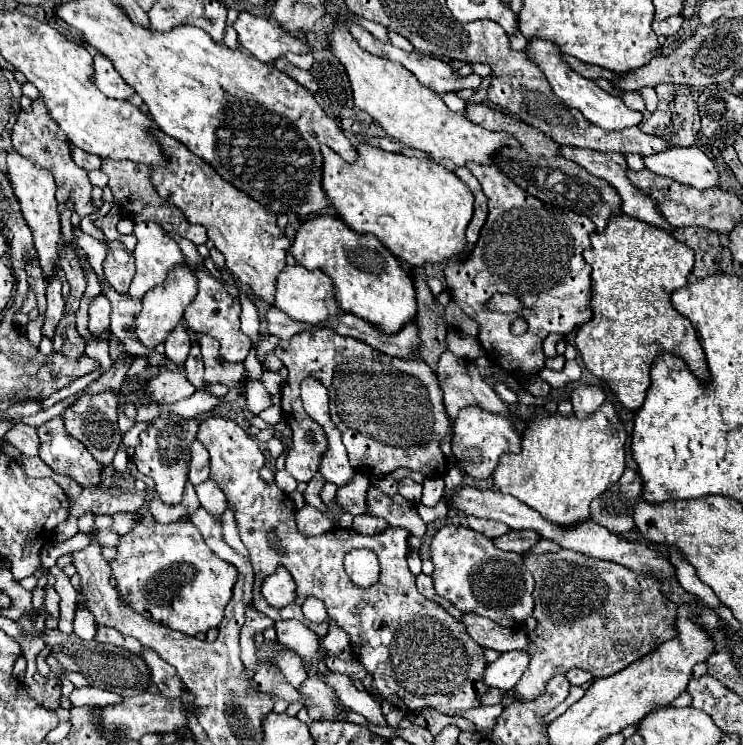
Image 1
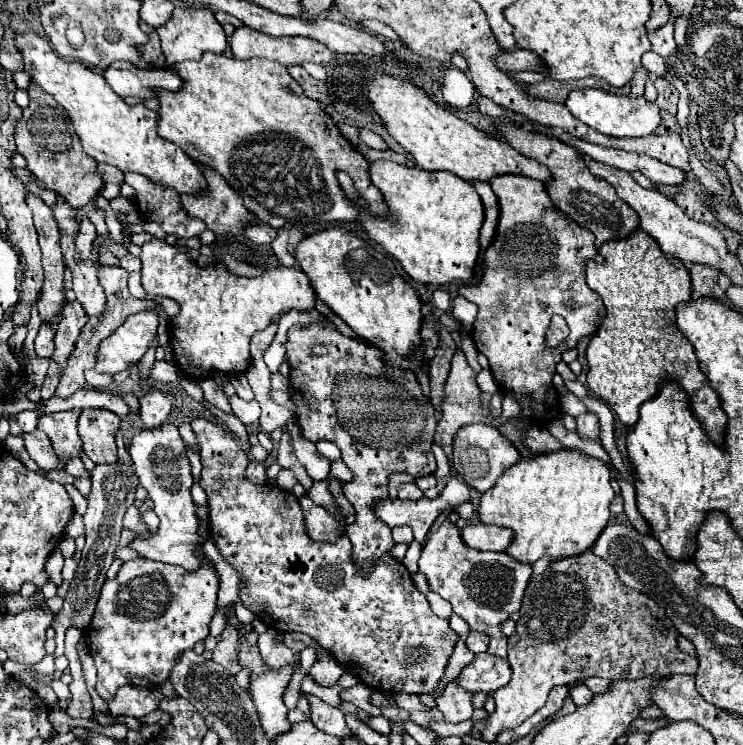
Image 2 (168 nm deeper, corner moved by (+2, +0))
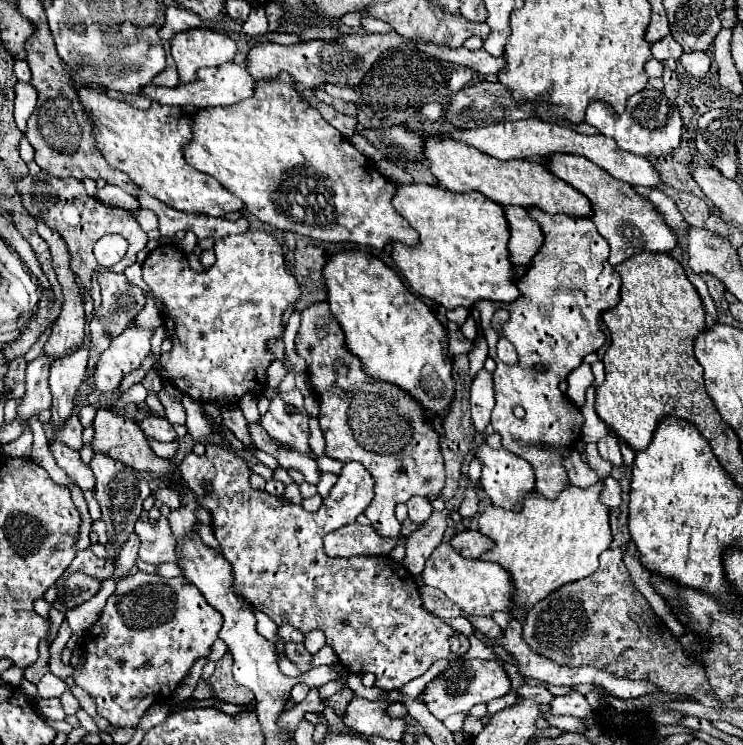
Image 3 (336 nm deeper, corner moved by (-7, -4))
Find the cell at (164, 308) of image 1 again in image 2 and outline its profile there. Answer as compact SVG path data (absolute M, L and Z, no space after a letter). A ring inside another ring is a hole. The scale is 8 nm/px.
M145 310L131 314L109 338L99 344L95 370L99 374L115 376L127 370L131 364L147 352L153 336L157 334L159 318L157 310Z

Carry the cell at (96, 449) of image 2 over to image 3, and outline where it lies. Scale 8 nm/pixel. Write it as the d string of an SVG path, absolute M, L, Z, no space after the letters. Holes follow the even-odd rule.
M100 408L96 418L94 418L94 438L92 438L92 448L96 454L108 454L110 458L130 466L130 468L136 468L136 470L150 470L154 474L168 474L172 472L172 464L164 458L158 458L148 442L146 442L146 436L142 434L140 426L134 422L134 420L126 420L118 414L114 414L112 410L106 410L106 408Z

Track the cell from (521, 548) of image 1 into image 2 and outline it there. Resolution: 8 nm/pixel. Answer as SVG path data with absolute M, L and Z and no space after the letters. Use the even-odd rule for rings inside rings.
M467 524L461 530L461 540L475 550L493 550L505 552L513 532L501 526L487 526L487 524Z

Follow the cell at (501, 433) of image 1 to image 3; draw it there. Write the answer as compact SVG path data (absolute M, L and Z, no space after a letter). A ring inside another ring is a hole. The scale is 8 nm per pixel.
M486 442L476 450L482 464L480 484L494 506L516 510L522 498L534 490L534 470L524 458L516 458L506 448L490 448Z

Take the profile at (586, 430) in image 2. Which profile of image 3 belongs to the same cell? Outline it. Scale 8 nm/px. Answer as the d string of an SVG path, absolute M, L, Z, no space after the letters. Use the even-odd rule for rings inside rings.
M608 434L608 436L598 440L598 452L602 454L602 458L610 460L614 466L622 464L622 454L620 454L620 448L618 448L618 438L614 434Z

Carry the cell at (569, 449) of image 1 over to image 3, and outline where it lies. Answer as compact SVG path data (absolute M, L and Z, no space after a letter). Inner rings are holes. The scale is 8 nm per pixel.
M602 482L588 488L566 484L556 500L546 500L538 490L532 490L520 510L490 504L480 514L480 532L494 540L494 548L482 560L496 562L512 574L516 588L514 608L532 608L562 584L586 578L598 568L598 556L612 544L610 508L600 502L602 490Z

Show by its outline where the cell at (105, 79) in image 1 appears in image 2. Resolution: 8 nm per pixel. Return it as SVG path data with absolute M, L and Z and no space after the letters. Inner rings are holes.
M115 62L103 72L107 84L117 92L121 98L133 96L139 100L149 100L155 96L155 90L169 90L177 92L183 86L181 76L169 68L157 70L143 70L129 62Z

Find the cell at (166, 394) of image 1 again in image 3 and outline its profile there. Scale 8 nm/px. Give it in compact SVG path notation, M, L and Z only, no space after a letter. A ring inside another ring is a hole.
M148 414L142 422L140 428L144 430L146 436L152 436L160 442L172 442L176 438L176 432L172 428L172 424L164 418L164 416L156 416L156 414Z

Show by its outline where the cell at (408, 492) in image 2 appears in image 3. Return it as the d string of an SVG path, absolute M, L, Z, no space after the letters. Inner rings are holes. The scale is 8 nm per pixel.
M412 496L412 498L406 502L406 506L408 506L408 516L410 516L410 520L414 520L414 522L418 522L418 524L426 522L426 520L430 518L430 514L432 514L430 500L428 500L428 498L422 498L422 496Z

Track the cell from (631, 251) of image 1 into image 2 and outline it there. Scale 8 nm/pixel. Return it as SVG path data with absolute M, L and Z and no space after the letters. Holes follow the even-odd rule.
M641 230L625 240L605 242L599 254L605 262L587 262L587 284L601 296L607 316L587 346L587 386L625 426L635 426L641 404L655 398L665 380L673 380L687 394L691 414L701 422L709 440L723 448L727 416L699 370L693 346L675 326L677 304L691 300L687 268L677 258L665 256L657 242Z

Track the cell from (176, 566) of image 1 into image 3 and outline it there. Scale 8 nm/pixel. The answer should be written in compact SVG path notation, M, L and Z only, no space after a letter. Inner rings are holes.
M136 572L122 578L116 592L108 598L100 618L92 624L88 634L82 636L82 648L86 650L86 662L82 670L72 674L74 682L90 692L96 700L98 714L110 724L120 728L136 728L146 708L154 702L164 702L172 696L182 678L190 672L196 658L208 656L218 630L222 628L222 614L212 608L202 592L186 578L162 578L158 574Z

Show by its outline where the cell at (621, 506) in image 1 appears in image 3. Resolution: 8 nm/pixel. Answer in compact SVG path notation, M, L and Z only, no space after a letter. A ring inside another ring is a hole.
M608 474L604 478L604 492L602 492L602 502L610 508L618 508L622 504L622 488L620 488L620 482Z

